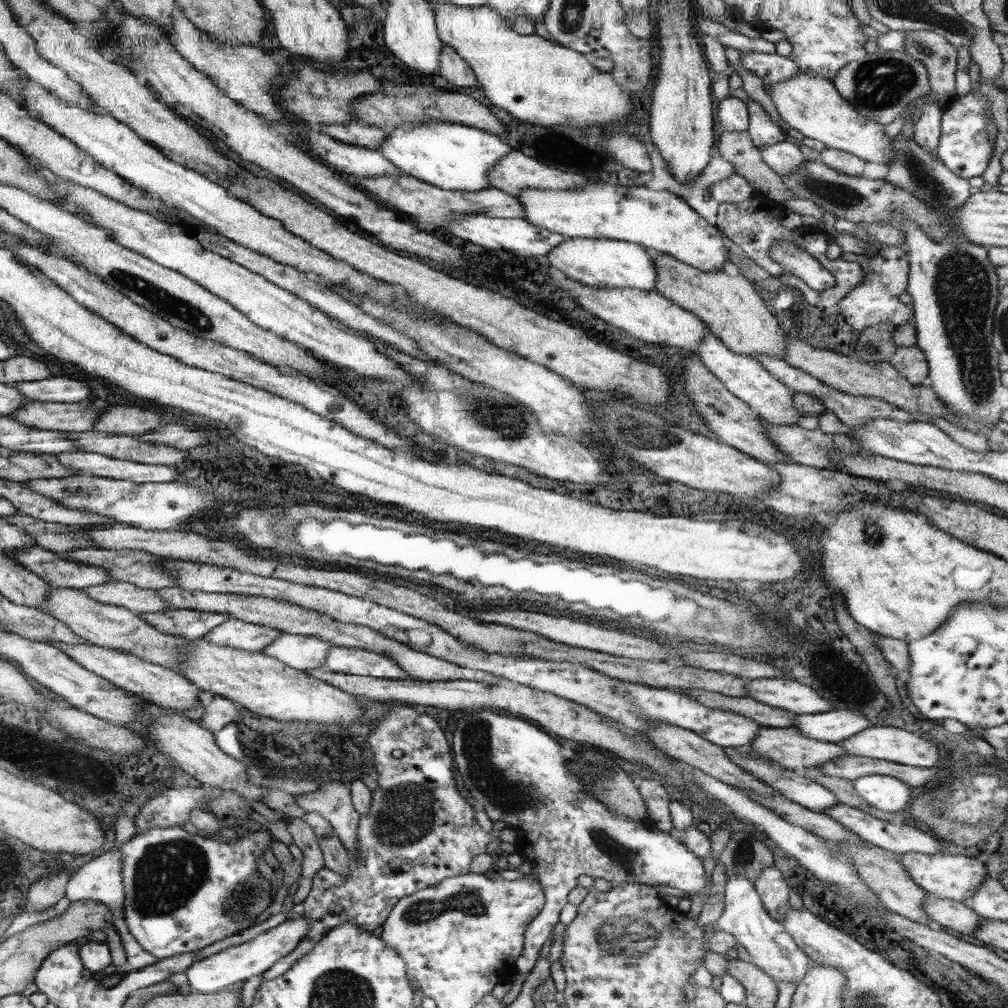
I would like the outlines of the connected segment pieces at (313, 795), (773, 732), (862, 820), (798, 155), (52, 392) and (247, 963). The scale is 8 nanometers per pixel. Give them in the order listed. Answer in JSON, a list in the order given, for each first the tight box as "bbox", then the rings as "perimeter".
[{"bbox":[296,780,361,857],"perimeter":[[[340,780],[326,782],[320,790],[296,794],[296,799],[305,812],[317,812],[326,818],[348,855],[354,857],[361,814],[353,807],[349,785]]]},{"bbox":[747,726,850,772],"perimeter":[[[761,726],[747,748],[757,752],[761,758],[767,758],[767,760],[776,762],[785,769],[795,772],[800,768],[817,767],[841,756],[850,755],[837,743],[808,738],[793,726],[784,728]]]},{"bbox":[824,803,946,855],"perimeter":[[[836,803],[829,809],[824,809],[824,814],[839,822],[842,826],[848,828],[852,833],[858,835],[862,841],[869,843],[896,855],[903,855],[909,852],[921,852],[936,854],[937,852],[945,852],[946,845],[944,845],[944,840],[934,836],[930,832],[922,832],[921,830],[916,830],[913,824],[905,823],[903,821],[897,822],[886,822],[880,820],[867,812],[858,810],[857,808],[852,808],[840,803]]]},{"bbox":[759,142,806,175],"perimeter":[[[778,142],[772,146],[762,146],[759,150],[762,160],[779,175],[796,172],[806,161],[800,148],[792,142]]]},{"bbox":[14,377,90,403],"perimeter":[[[50,377],[44,380],[24,381],[14,384],[27,400],[38,402],[74,403],[85,401],[90,388],[78,380]]]},{"bbox":[185,915,311,994],"perimeter":[[[301,915],[296,919],[287,919],[286,922],[260,933],[242,945],[227,948],[200,962],[196,960],[185,970],[189,986],[198,992],[212,994],[222,991],[223,988],[229,987],[231,984],[242,983],[252,976],[263,974],[278,960],[291,954],[301,944],[301,940],[309,934],[309,930],[311,930],[309,920]]]}]

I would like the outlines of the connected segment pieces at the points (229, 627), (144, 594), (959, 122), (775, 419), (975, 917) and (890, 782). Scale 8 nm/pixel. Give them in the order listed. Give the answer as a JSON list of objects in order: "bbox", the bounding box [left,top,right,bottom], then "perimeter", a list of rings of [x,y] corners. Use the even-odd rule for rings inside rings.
[{"bbox":[203,620,282,652],"perimeter":[[[226,620],[224,624],[208,632],[203,638],[210,644],[230,646],[246,652],[258,652],[268,647],[282,631],[261,625],[244,623],[240,620]]]},{"bbox":[85,582,169,616],"perimeter":[[[108,582],[85,590],[88,597],[102,604],[114,604],[130,609],[138,616],[143,612],[160,612],[169,604],[153,589],[142,589],[128,582]]]},{"bbox":[936,93,992,179],"perimeter":[[[976,93],[973,96],[956,97],[948,107],[943,108],[941,118],[941,136],[938,140],[938,147],[936,148],[937,158],[942,161],[942,164],[951,170],[956,176],[960,178],[968,179],[973,176],[982,176],[984,170],[988,168],[992,156],[992,144],[988,140],[988,132],[986,127],[988,126],[989,118],[991,117],[990,103],[986,96],[981,93]]]},{"bbox":[696,328,803,424],"perimeter":[[[707,328],[707,335],[703,338],[701,346],[696,350],[700,356],[701,364],[716,376],[722,384],[749,407],[754,408],[765,422],[770,424],[796,424],[803,412],[794,404],[795,392],[770,374],[759,360],[750,356],[742,356],[732,352],[717,336],[714,336]]]},{"bbox":[924,895,981,934],"perimeter":[[[926,895],[924,910],[930,920],[952,928],[958,933],[971,934],[979,927],[981,916],[963,902]]]},{"bbox":[852,774,913,813],"perimeter":[[[873,774],[852,781],[854,790],[872,806],[889,813],[902,812],[913,789],[893,776]]]}]

